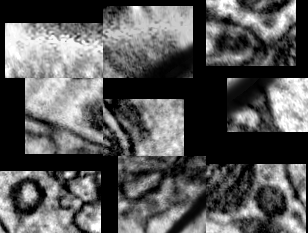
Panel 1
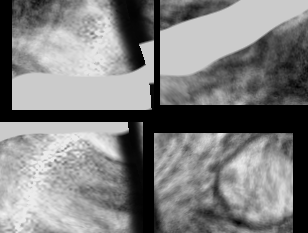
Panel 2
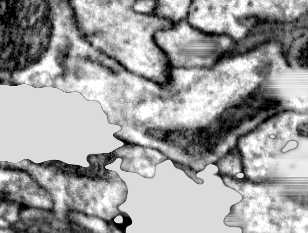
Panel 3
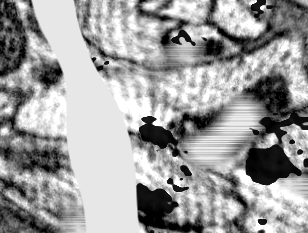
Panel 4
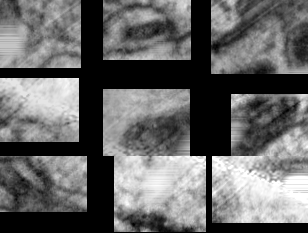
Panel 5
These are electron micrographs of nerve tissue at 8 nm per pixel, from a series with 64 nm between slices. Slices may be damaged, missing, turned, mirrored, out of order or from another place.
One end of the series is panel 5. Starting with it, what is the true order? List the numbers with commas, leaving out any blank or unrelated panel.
5, 4, 3, 2, 1

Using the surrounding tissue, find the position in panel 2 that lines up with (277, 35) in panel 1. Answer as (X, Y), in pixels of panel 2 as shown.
(293, 31)

